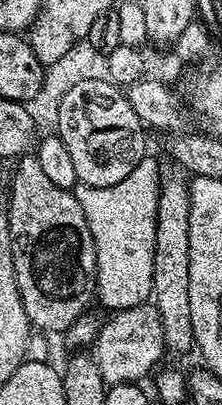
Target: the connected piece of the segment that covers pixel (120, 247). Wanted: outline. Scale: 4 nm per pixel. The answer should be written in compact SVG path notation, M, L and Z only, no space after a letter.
M144 157L137 169L133 169L133 173L125 177L125 181L117 181L117 185L90 187L79 183L74 188L81 210L89 221L89 233L93 233L97 249L97 299L104 308L112 312L124 311L152 298L160 182L158 165L151 157Z

